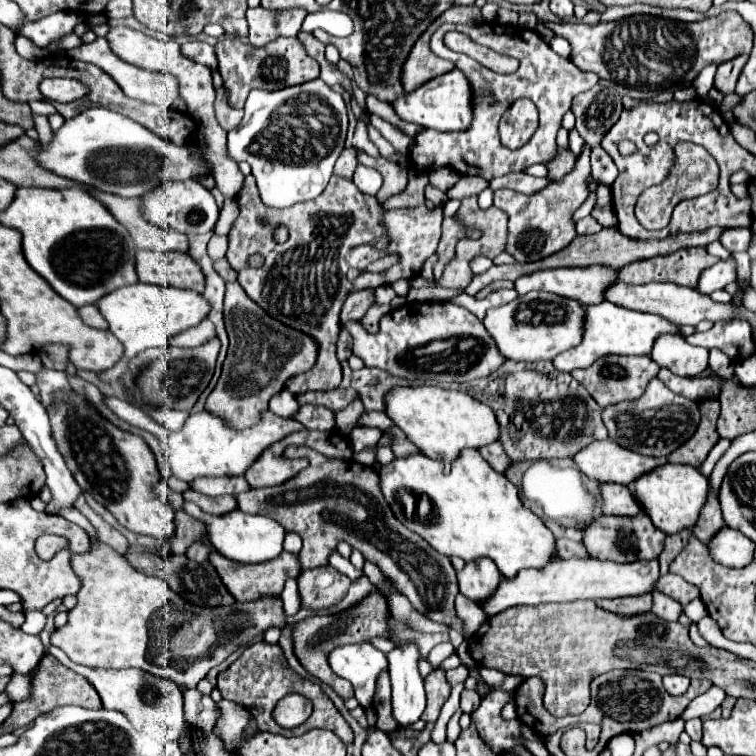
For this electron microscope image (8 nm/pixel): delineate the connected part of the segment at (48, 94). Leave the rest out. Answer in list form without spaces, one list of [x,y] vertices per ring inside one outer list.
[[[59,78],[44,79],[40,83],[40,92],[44,95],[44,99],[48,99],[48,101],[70,103],[70,101],[86,97],[90,93],[90,89],[88,89],[88,85],[84,85],[78,80]]]

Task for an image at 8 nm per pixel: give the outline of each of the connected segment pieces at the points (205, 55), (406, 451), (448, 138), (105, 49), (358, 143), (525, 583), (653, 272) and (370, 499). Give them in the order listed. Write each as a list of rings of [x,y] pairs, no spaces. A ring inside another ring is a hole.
[[[188,41],[180,47],[182,55],[188,57],[196,63],[204,63],[206,67],[210,67],[212,71],[218,67],[218,61],[216,61],[216,55],[214,55],[214,47],[208,45],[206,41]]]
[[[388,427],[388,431],[386,431],[390,437],[392,437],[392,451],[394,451],[394,455],[398,455],[398,457],[402,457],[402,455],[412,455],[412,453],[418,453],[418,449],[414,447],[414,443],[410,443],[408,441],[408,437],[402,433],[402,429],[398,429],[398,427]]]
[[[444,23],[430,37],[430,49],[438,57],[450,59],[454,63],[454,67],[466,75],[470,89],[472,89],[474,117],[466,131],[442,133],[442,131],[434,131],[434,129],[422,129],[414,137],[414,147],[410,151],[410,165],[414,169],[444,169],[446,167],[446,169],[458,171],[460,175],[480,175],[486,181],[490,181],[490,179],[506,175],[510,171],[524,171],[528,165],[534,165],[534,163],[548,163],[550,159],[554,159],[554,151],[558,147],[556,131],[562,123],[562,115],[570,109],[570,103],[578,93],[588,91],[600,79],[594,73],[578,71],[578,67],[574,67],[574,63],[570,63],[570,59],[556,55],[550,49],[550,45],[544,43],[536,31],[522,29],[522,27],[504,27],[500,23],[490,23],[490,25]],[[448,31],[462,31],[462,33],[470,35],[472,41],[486,45],[496,53],[518,59],[520,61],[518,71],[514,71],[510,75],[494,73],[488,67],[480,65],[478,61],[470,59],[468,55],[450,51],[442,43],[444,33],[448,33]],[[520,97],[534,101],[534,105],[540,111],[540,127],[534,133],[534,139],[526,147],[522,147],[518,151],[510,151],[498,139],[498,121],[504,115],[504,111],[510,107],[510,103],[514,103]]]
[[[98,37],[92,45],[80,45],[76,47],[74,51],[68,51],[68,55],[72,59],[78,59],[78,61],[86,61],[86,63],[94,63],[98,67],[102,67],[120,87],[122,91],[132,97],[132,99],[140,99],[140,101],[146,101],[146,103],[156,103],[156,105],[162,105],[162,107],[170,107],[170,109],[178,109],[178,111],[186,111],[186,103],[182,101],[180,93],[178,93],[178,79],[170,73],[154,73],[154,71],[144,71],[140,67],[132,67],[130,63],[122,61],[120,57],[116,57],[112,53],[112,49],[108,47],[108,41]]]
[[[368,115],[364,117],[364,119],[360,119],[358,121],[358,125],[356,125],[356,131],[354,131],[354,149],[358,149],[358,151],[364,151],[366,155],[370,155],[370,157],[378,157],[380,153],[378,153],[378,149],[376,149],[376,145],[368,139],[368,131],[366,131],[366,125],[368,125]]]
[[[558,559],[540,569],[522,569],[516,577],[502,577],[496,591],[480,603],[486,617],[494,617],[500,611],[506,611],[516,605],[542,605],[542,603],[570,603],[580,599],[604,599],[604,597],[626,597],[642,595],[654,591],[658,581],[658,559],[634,561],[634,563],[602,563],[596,559]]]
[[[702,247],[680,249],[676,253],[652,259],[640,259],[618,269],[618,281],[642,285],[652,281],[668,281],[682,287],[698,287],[698,277],[704,269],[718,263],[716,257]]]
[[[316,451],[310,453],[312,461],[306,469],[302,469],[298,475],[288,479],[282,485],[274,487],[260,487],[250,489],[246,493],[240,493],[236,497],[238,507],[246,513],[254,515],[266,515],[278,521],[286,531],[294,531],[302,537],[304,547],[298,553],[298,561],[302,569],[316,569],[328,565],[328,557],[332,551],[336,551],[340,541],[346,541],[350,547],[362,551],[362,555],[372,561],[392,585],[410,599],[416,611],[426,615],[432,621],[448,625],[448,617],[456,615],[454,609],[454,597],[458,595],[458,583],[456,583],[456,571],[450,563],[450,559],[438,551],[434,551],[420,535],[406,529],[390,511],[388,503],[382,499],[382,491],[378,491],[378,475],[372,467],[364,467],[356,463],[354,459],[328,459]]]

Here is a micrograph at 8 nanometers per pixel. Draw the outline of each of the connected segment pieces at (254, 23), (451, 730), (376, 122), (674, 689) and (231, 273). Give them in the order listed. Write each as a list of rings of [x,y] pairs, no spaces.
[[[264,7],[248,9],[248,41],[256,47],[270,43],[276,37],[294,37],[298,35],[304,17],[308,15],[306,9],[288,9],[288,11],[268,11]]]
[[[458,709],[458,711],[450,717],[450,721],[448,721],[448,739],[450,739],[452,743],[454,743],[454,741],[458,739],[458,735],[460,735],[460,725],[458,725],[460,715],[462,715],[462,711]]]
[[[370,113],[370,123],[392,143],[392,147],[394,147],[396,151],[408,155],[408,151],[410,151],[410,137],[402,135],[402,133],[396,131],[388,121],[384,121],[382,117],[378,117],[378,115],[374,115],[374,113]]]
[[[666,675],[664,677],[664,689],[670,695],[682,695],[690,685],[690,679],[686,679],[684,675]]]
[[[220,259],[220,261],[214,261],[214,269],[218,271],[218,275],[224,279],[224,281],[230,281],[230,279],[238,279],[238,273],[230,267],[230,263],[226,259]]]

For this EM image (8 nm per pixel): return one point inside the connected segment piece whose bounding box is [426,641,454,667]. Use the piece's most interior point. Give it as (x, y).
(442, 650)

